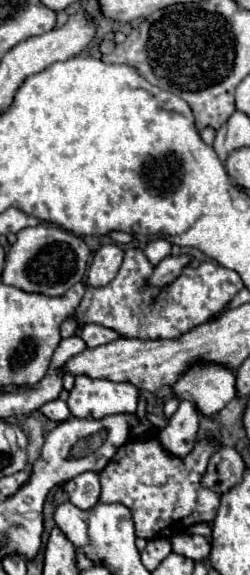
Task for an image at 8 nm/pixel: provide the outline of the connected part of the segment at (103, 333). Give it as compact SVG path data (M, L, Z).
M86 324L80 336L84 338L88 348L96 348L96 346L102 346L102 344L108 344L108 342L120 338L120 334L116 334L116 330L108 330L106 326L96 326L96 324Z

